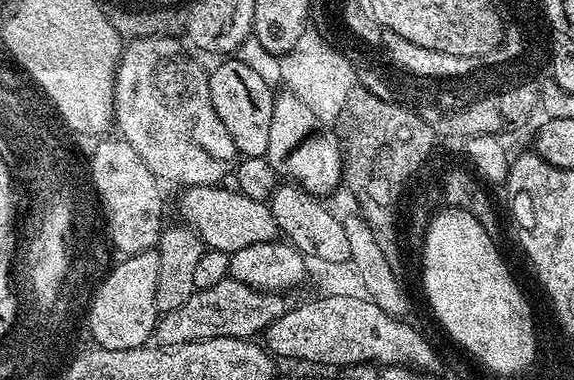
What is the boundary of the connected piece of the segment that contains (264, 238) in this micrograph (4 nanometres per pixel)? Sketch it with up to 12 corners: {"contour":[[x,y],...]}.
{"contour":[[191,185],[179,218],[232,254],[279,236],[267,202]]}

